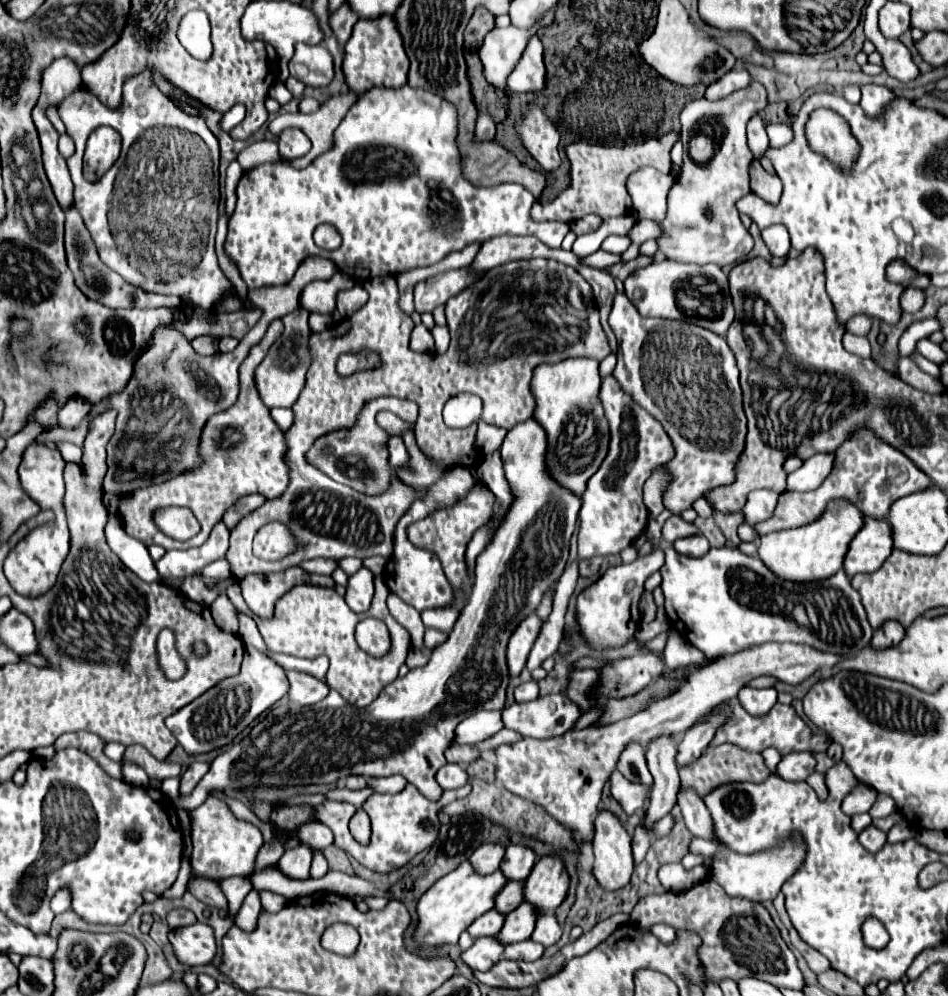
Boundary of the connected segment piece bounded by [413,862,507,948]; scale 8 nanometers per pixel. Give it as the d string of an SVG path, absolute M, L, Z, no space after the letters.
M463 862L457 870L449 872L441 880L437 880L417 902L417 928L413 940L419 948L435 948L443 944L457 944L459 936L467 926L493 908L495 894L507 884L505 876L497 870L489 876L479 876L473 872L469 862Z

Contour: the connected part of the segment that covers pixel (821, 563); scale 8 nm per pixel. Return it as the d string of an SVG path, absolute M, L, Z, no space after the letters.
M833 500L829 502L823 516L817 518L815 522L761 536L757 554L763 560L763 564L769 566L769 570L773 570L773 574L781 580L791 580L791 582L825 580L843 568L843 556L847 552L847 546L861 526L863 526L863 516L851 502Z

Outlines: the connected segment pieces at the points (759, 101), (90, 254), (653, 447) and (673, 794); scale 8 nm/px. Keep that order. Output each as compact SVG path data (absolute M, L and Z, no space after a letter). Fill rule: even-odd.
M751 82L747 88L733 92L721 102L709 102L705 98L693 100L681 112L681 142L685 148L683 154L683 172L681 180L669 190L667 196L667 216L659 222L661 236L657 238L659 252L669 260L695 262L695 264L717 264L727 266L743 260L753 248L751 234L743 228L735 202L751 192L749 188L749 164L753 162L753 152L747 146L745 126L747 122L767 106L765 88L759 82ZM709 128L711 134L721 134L717 142L717 152L707 164L695 164L689 154L691 134L697 130ZM705 208L713 208L713 218L705 216Z
M75 206L69 208L65 212L67 220L65 220L65 250L67 250L67 264L73 272L75 282L79 286L79 290L89 298L89 300L97 300L109 308L129 308L137 306L137 308L175 308L177 304L181 304L181 300L177 296L159 296L159 294L151 294L151 292L143 292L141 288L135 288L127 282L123 282L113 270L109 270L97 256L95 244L81 220L81 216L77 214Z
M613 376L601 380L599 400L609 422L611 440L609 452L599 466L599 470L589 478L587 490L583 494L583 506L579 512L579 556L577 560L619 554L623 548L631 546L647 526L647 508L643 504L643 484L651 472L665 460L673 458L673 446L663 426L645 414L619 386Z
M661 734L653 738L647 746L647 766L653 774L653 786L649 794L649 808L645 814L647 828L667 816L671 808L677 804L677 788L679 788L679 774L675 764L677 742L673 736Z

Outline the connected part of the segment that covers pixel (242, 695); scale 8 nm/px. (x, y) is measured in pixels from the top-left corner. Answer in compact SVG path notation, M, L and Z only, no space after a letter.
M247 648L241 664L241 674L219 682L191 704L171 714L165 724L187 754L205 754L231 744L235 736L239 736L253 720L257 720L259 714L263 714L287 694L287 686L289 682L285 678L285 670L279 664L255 648Z

